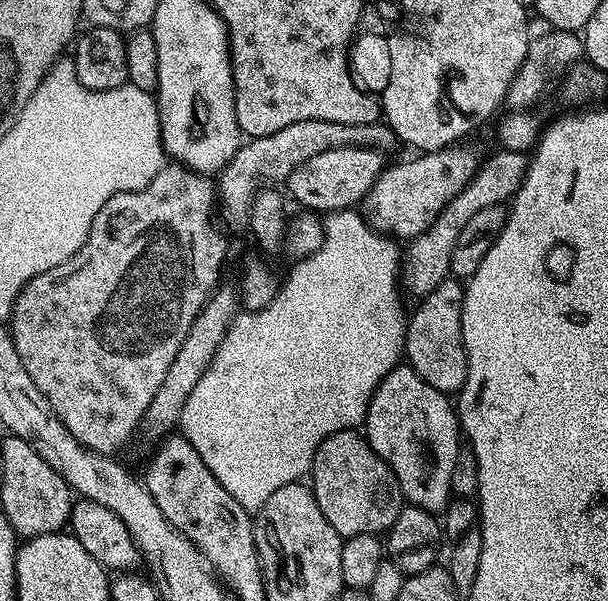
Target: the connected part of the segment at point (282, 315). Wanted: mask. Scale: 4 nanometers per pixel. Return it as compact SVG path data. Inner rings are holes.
M350 208L331 210L324 215L323 240L319 248L315 253L292 263L293 271L286 276L285 282L283 278L271 304L267 304L262 310L238 313L227 328L207 372L203 372L199 384L191 388L191 396L187 396L187 404L183 404L179 423L180 433L184 434L185 439L197 449L199 456L203 456L203 464L207 464L215 480L219 480L219 484L223 484L223 488L227 488L227 492L231 492L231 496L239 500L244 510L259 511L278 488L283 488L283 484L302 481L312 471L315 452L319 444L327 440L327 436L340 430L360 427L368 416L368 406L371 404L373 393L387 374L402 361L407 325L407 309L405 310L404 304L401 303L403 294L399 289L403 254L394 239L374 230L362 215L361 219L356 214L357 212L356 209Z

